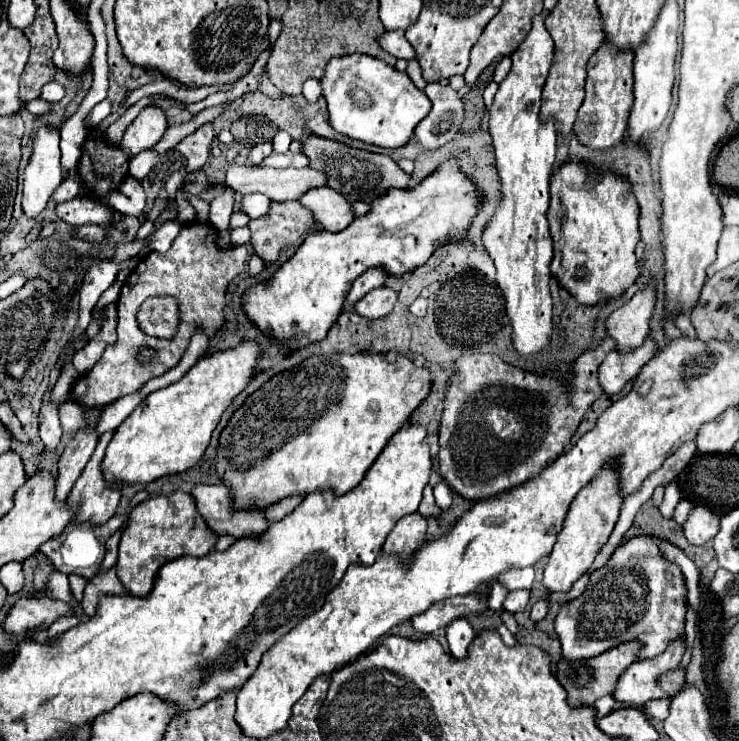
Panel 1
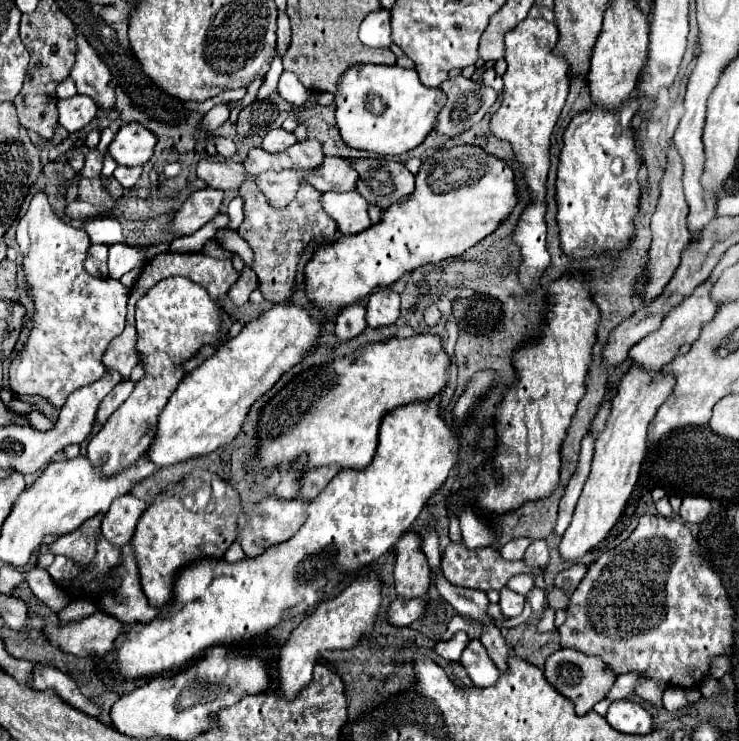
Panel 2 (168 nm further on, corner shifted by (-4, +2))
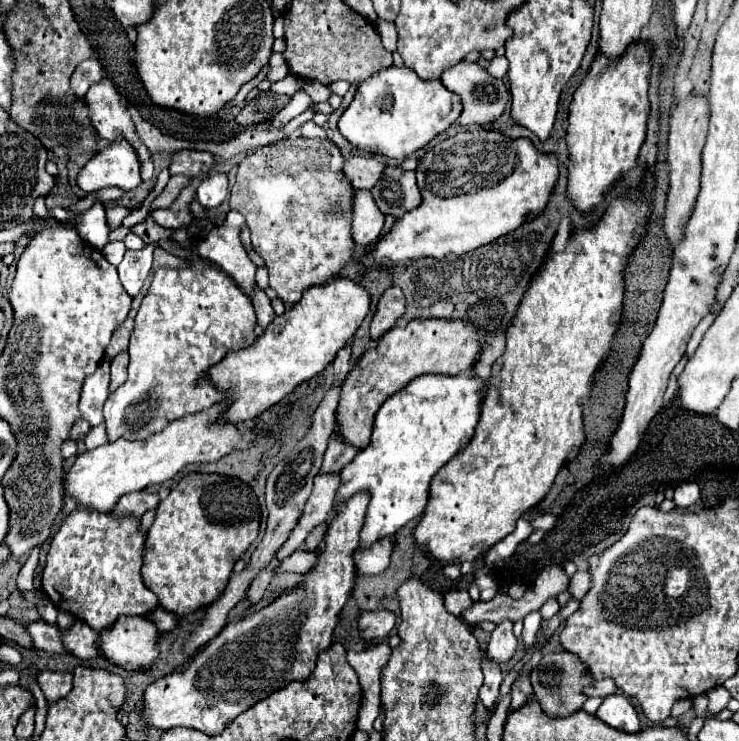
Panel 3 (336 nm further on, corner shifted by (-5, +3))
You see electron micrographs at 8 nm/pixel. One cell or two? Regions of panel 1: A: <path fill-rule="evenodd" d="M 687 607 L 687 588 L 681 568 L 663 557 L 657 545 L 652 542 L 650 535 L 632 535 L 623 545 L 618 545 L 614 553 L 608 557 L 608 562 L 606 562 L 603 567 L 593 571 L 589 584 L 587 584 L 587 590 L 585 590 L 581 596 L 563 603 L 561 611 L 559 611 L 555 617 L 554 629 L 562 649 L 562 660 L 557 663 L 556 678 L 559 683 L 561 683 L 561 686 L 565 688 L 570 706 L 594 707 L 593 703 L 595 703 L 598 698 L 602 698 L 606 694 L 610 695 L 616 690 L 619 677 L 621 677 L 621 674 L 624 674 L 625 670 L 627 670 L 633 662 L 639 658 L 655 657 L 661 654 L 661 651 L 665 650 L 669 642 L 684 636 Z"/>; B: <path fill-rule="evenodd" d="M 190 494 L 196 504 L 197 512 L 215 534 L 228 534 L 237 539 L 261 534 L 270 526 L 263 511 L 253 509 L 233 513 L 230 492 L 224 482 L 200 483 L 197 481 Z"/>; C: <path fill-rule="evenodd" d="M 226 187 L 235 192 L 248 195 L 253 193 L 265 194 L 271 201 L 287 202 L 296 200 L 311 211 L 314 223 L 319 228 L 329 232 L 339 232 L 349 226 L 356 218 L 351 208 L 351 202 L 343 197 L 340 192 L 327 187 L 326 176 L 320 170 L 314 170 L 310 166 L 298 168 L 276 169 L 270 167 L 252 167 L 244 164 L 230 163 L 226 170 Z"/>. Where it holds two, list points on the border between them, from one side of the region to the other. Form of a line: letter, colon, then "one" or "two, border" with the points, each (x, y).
A: two, border (639, 657), (643, 644), (637, 638), (630, 638), (592, 657), (562, 659)
B: one
C: two, border (326, 185), (310, 187), (304, 190), (296, 199)

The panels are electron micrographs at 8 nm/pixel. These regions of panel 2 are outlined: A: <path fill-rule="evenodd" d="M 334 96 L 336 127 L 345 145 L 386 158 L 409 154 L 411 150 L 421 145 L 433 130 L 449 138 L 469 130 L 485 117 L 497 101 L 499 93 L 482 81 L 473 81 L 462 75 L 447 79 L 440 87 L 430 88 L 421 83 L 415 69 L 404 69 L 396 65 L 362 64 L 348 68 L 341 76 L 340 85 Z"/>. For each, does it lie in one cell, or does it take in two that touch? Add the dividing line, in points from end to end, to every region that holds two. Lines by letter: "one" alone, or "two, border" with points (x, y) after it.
A: two, border (440, 87), (445, 95), (445, 103), (438, 111), (434, 129)

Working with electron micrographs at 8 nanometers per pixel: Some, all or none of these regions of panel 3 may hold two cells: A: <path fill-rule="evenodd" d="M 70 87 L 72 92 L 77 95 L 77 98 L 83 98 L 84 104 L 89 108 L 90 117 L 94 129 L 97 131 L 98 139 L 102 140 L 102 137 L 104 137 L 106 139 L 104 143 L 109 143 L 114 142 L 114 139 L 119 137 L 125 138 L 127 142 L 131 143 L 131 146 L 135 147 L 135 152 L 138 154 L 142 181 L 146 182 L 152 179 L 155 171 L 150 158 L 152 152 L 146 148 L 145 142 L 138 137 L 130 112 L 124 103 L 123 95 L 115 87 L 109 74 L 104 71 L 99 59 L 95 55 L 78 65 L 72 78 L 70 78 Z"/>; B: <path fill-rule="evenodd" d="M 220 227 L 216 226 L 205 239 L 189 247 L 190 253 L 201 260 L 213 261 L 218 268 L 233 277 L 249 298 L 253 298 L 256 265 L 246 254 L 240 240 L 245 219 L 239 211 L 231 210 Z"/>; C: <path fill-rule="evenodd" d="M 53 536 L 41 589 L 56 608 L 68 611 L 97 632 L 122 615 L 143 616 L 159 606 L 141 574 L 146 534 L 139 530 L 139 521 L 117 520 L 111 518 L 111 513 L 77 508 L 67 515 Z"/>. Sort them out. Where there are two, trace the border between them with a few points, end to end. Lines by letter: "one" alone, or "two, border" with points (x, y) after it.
A: two, border (104, 71), (100, 80), (95, 82), (82, 97)
B: one
C: one

